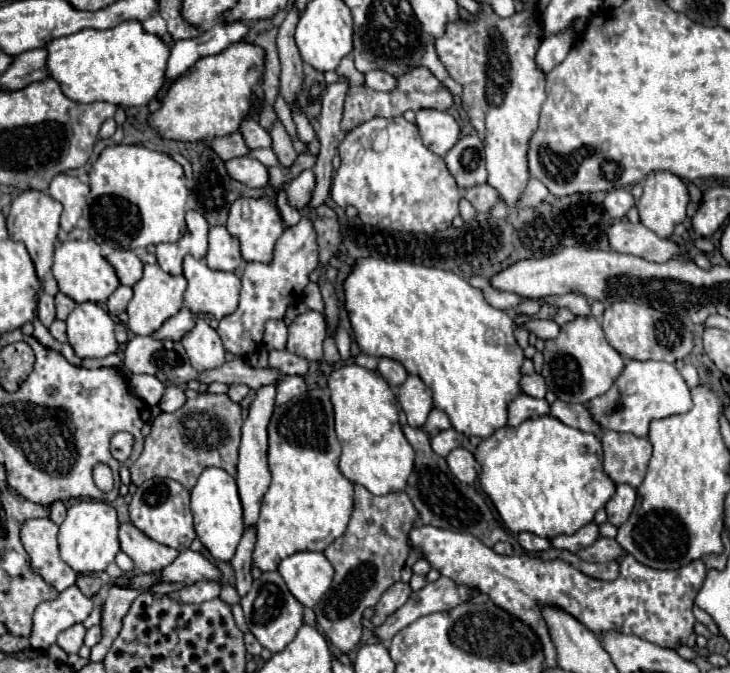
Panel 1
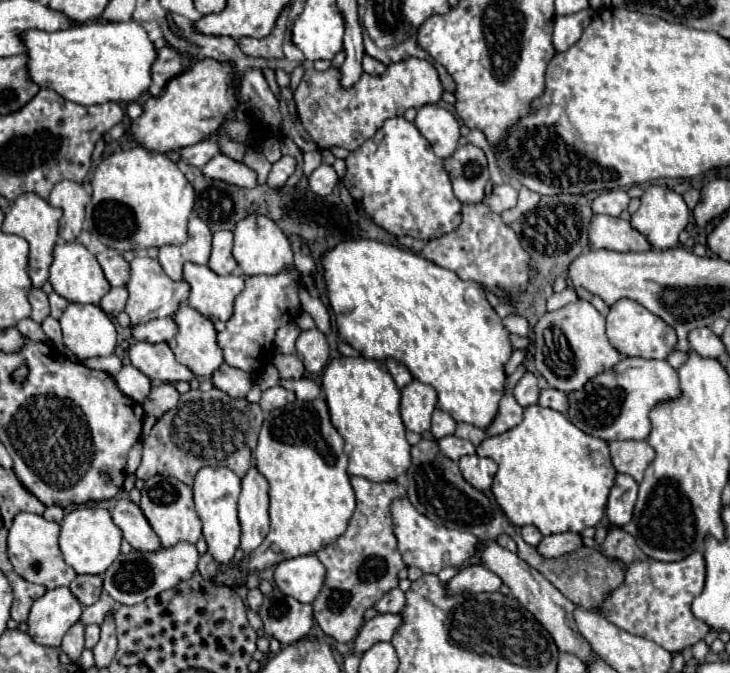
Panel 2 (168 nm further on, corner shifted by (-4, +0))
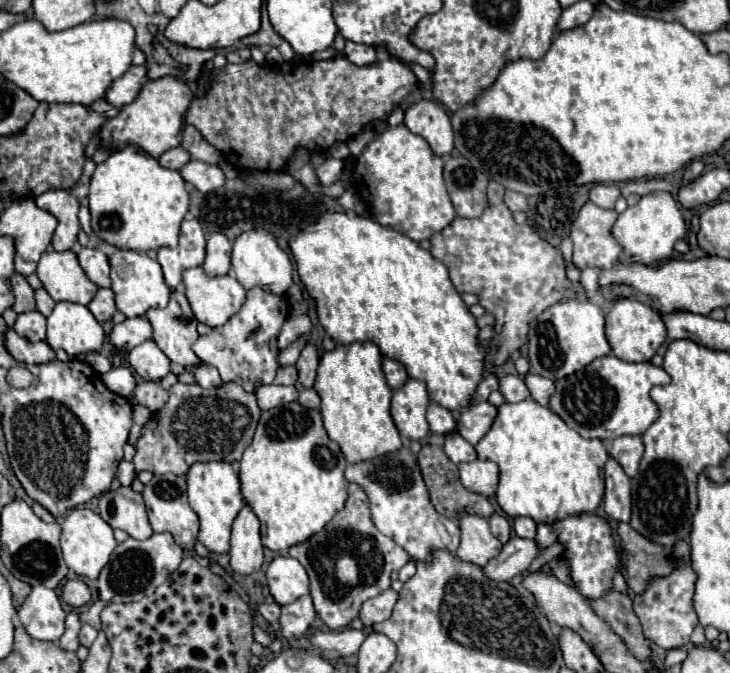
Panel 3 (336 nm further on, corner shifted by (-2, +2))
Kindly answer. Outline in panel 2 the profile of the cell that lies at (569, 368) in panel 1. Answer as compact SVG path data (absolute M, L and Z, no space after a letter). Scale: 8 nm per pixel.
M585 300L547 312L535 326L535 366L555 390L567 394L581 390L591 378L603 374L603 370L613 370L619 362L621 354L605 336L605 318Z

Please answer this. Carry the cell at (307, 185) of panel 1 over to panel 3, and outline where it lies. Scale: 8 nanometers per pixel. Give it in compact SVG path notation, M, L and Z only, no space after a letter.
M327 158L319 168L317 168L317 178L323 186L331 186L333 182L339 180L341 172L343 172L343 166L345 162L341 160L333 160L333 158Z

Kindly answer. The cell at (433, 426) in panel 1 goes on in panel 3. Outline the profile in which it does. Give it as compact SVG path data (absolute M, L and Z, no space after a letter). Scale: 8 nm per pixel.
M437 402L429 404L429 408L427 408L427 422L431 426L431 432L435 432L435 434L449 434L449 432L455 430L453 414L447 408L439 406Z

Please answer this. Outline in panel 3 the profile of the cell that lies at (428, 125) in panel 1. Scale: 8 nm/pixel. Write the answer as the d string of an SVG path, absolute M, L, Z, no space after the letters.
M417 100L405 110L405 126L423 136L437 156L453 152L453 130L445 108L433 100Z

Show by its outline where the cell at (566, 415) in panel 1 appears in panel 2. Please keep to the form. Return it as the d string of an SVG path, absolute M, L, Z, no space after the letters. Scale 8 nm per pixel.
M547 388L547 390L541 390L539 406L551 408L551 410L557 410L557 412L565 414L569 410L569 398L567 398L565 392L559 392L555 388Z

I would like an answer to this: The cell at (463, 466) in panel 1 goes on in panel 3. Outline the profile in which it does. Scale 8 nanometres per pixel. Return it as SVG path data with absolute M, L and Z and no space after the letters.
M476 459L473 462L461 462L459 474L461 474L461 484L469 492L475 492L487 498L491 498L497 492L499 468L489 460Z

